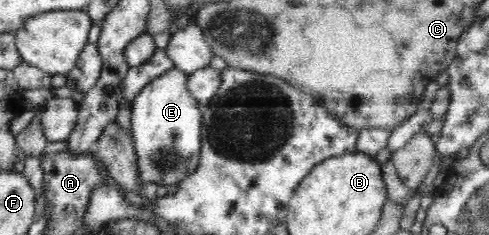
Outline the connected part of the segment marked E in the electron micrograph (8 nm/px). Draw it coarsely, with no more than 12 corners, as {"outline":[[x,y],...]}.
{"outline":[[174,66],[132,100],[142,186],[199,164],[203,105]]}

